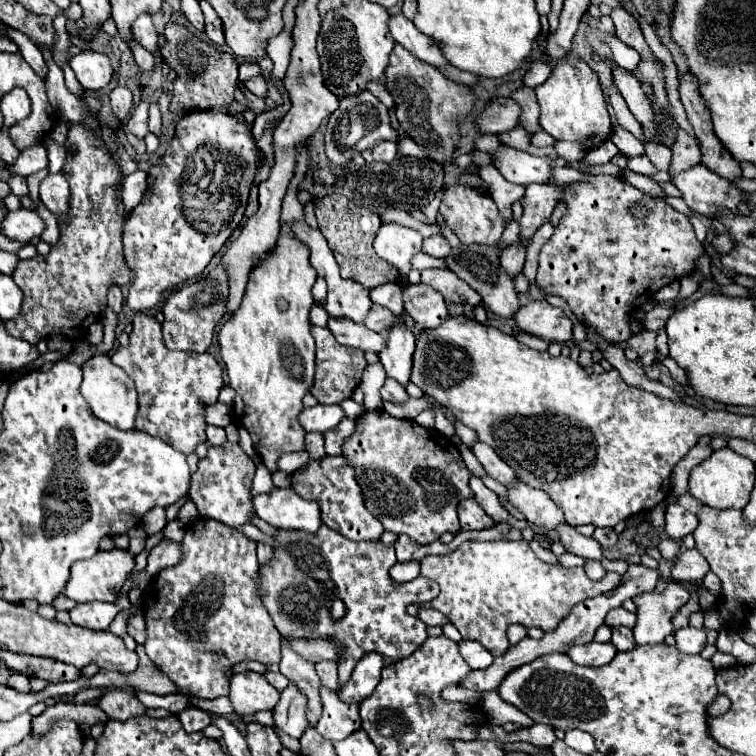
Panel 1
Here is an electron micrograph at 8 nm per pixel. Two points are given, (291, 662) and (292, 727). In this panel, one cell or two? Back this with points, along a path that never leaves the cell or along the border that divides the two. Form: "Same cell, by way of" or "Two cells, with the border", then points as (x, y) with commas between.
Two cells, with the border (290, 682), (299, 686), (300, 690), (306, 695), (306, 698), (308, 698), (307, 719), (309, 727)

